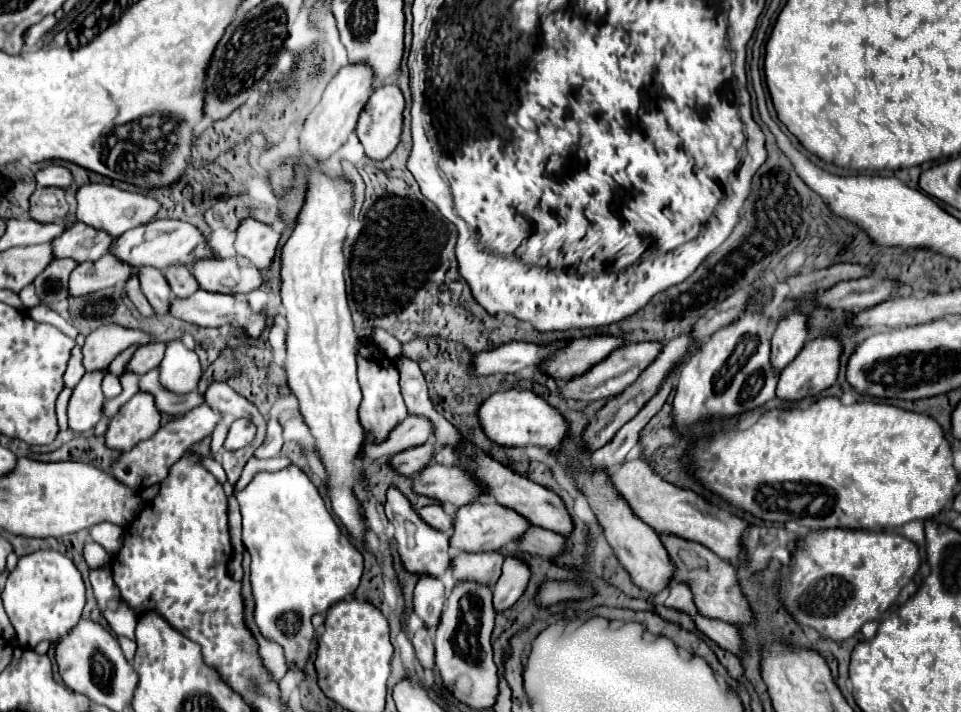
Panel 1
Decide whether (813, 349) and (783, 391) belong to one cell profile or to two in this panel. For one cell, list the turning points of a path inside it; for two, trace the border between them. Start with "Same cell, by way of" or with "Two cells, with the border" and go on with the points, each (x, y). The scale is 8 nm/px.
Same cell, by way of (798, 382)

